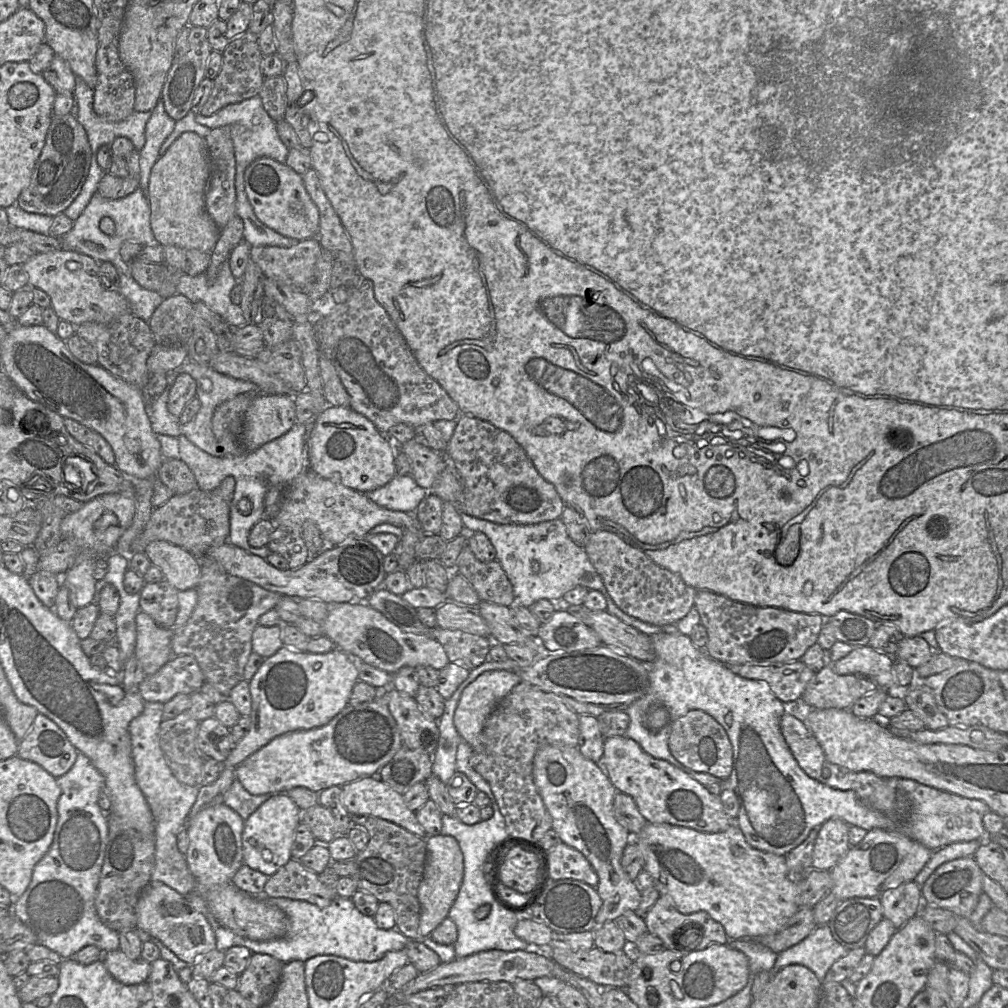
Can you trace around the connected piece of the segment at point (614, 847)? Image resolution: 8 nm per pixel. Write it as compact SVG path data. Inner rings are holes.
M545 745L534 756L533 778L551 815L552 829L563 843L586 857L599 877L596 890L603 904L596 916L596 926L615 921L627 910L636 911L642 893L621 865L623 851L633 836L615 818L613 801L618 790L601 764L586 759L578 747Z

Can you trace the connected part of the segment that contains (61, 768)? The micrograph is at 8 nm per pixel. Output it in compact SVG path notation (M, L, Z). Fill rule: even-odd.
M43 714L36 715L30 730L19 742L17 756L37 763L58 778L75 763L78 751L63 730Z

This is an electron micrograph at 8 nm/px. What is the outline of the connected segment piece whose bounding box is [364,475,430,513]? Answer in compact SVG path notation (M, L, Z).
M395 475L386 485L364 494L386 509L414 513L430 492L420 487L412 475Z

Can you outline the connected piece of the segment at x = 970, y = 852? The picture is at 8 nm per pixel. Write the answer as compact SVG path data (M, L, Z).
M972 840L968 842L956 842L933 851L930 859L913 881L922 887L929 876L943 863L965 857L974 858L978 847L985 841Z

